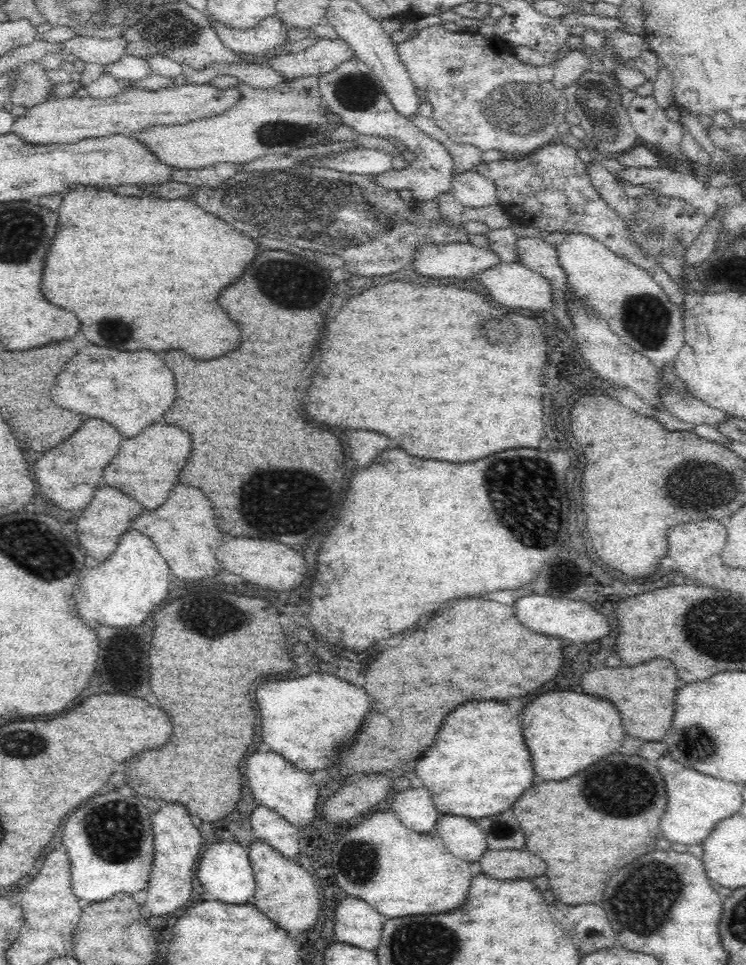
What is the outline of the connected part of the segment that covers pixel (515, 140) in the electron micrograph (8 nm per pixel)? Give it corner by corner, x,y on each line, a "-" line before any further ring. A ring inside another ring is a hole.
436,25
423,28
412,40
392,44
423,100
431,102
435,123
452,142
476,145
482,152
498,149
511,159
533,153
548,142
559,141
557,128
566,122
566,113
570,111
567,98
562,89
542,80
536,66
519,61
504,39
465,29
448,31

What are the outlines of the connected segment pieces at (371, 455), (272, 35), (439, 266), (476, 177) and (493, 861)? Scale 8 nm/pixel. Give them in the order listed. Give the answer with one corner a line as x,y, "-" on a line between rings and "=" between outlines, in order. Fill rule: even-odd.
348,430
348,444
352,448
352,456
358,466
368,466
374,462
374,458
384,450
390,448
392,440
370,432
370,430
=
275,14
255,27
245,29
230,28
216,19
211,20
211,23
226,48
234,52
262,56
292,42
288,38
291,27
281,22
=
426,244
415,252
411,267
418,274
432,278
473,278
479,281
479,274
487,268
500,264
500,257
492,250
472,244
=
476,170
456,173
452,178
450,190
454,193
455,201
465,208
500,204
496,185
=
486,850
480,858
481,871
490,878
534,878
546,872
546,862
526,850

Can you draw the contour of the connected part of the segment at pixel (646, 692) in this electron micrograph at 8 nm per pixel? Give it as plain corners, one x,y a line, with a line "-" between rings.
648,660
638,666
620,666
620,668
596,668
584,674
582,688
586,694
600,694
608,698
620,712
624,730
630,736
642,740
662,740
672,726
674,714
674,694
676,694
676,670
670,660

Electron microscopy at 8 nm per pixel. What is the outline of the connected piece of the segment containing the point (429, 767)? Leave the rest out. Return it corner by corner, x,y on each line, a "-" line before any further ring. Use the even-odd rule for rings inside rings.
498,700
460,704
446,716
434,744
416,760
416,776
430,791
440,814
465,816
476,821
512,808
534,780
520,718
512,714
506,702

